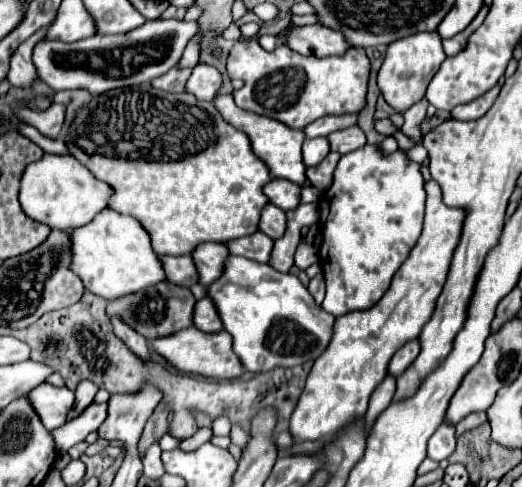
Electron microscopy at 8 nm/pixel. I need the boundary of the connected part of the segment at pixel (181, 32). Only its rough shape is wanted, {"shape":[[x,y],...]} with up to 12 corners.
{"shape":[[147,20],[125,34],[39,40],[49,88],[103,94],[179,64],[199,22]]}

